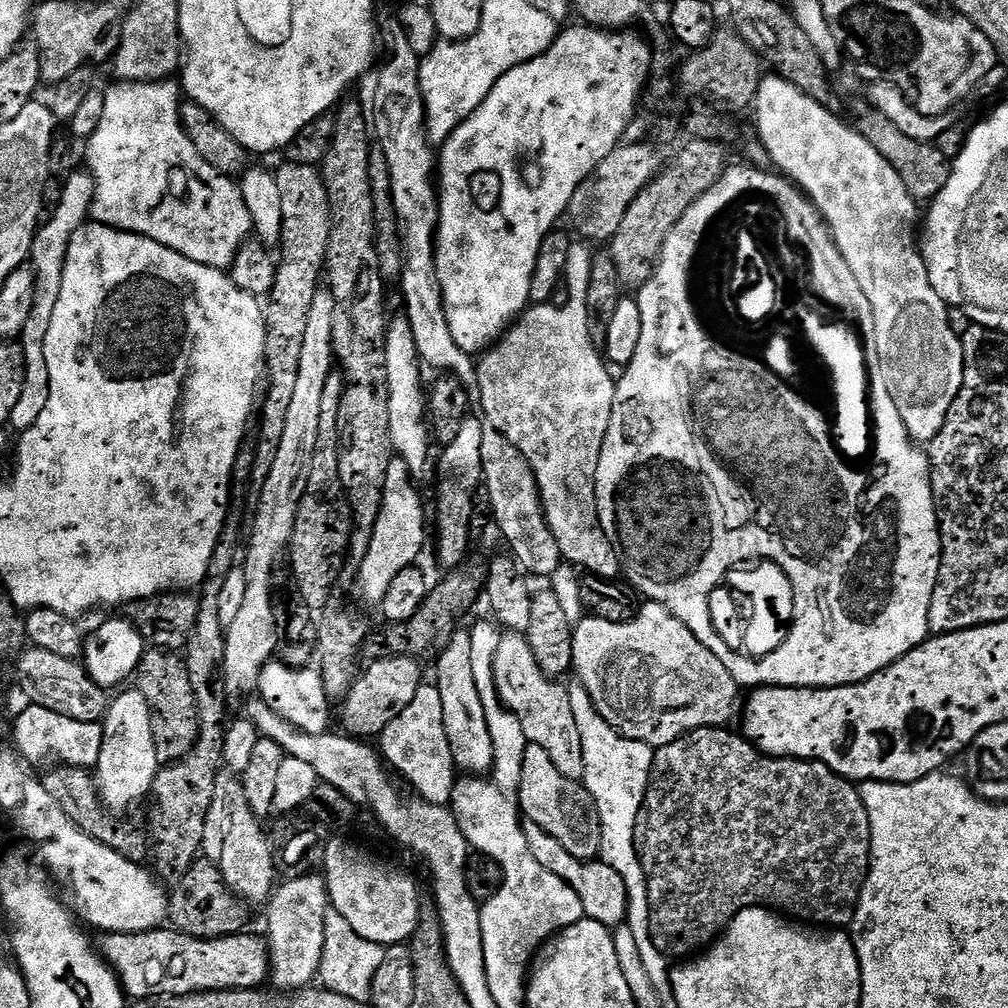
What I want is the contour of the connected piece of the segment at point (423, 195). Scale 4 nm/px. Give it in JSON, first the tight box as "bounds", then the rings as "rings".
{"bounds":[370,34,480,402],"rings":[[[396,34],[392,40],[392,57],[376,80],[372,108],[370,104],[370,124],[374,129],[375,143],[386,154],[386,162],[390,166],[394,210],[398,214],[400,246],[404,253],[404,268],[400,272],[398,287],[404,295],[404,304],[408,307],[406,315],[410,322],[410,330],[414,334],[414,346],[418,350],[421,361],[427,367],[429,364],[432,368],[441,368],[439,370],[441,373],[457,376],[466,390],[469,401],[476,402],[480,398],[476,373],[477,361],[473,353],[462,350],[462,346],[454,342],[454,334],[450,334],[450,322],[446,322],[444,295],[436,277],[436,227],[440,221],[440,198],[434,177],[438,172],[438,160],[434,155],[434,146],[428,140],[428,119],[424,109],[424,95],[420,89],[420,61],[421,57],[416,56],[414,50],[410,50],[404,35]]]}

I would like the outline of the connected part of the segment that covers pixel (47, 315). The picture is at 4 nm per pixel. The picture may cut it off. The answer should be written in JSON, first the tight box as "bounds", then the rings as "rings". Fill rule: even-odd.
{"bounds":[10,170,94,434],"rings":[[[73,170],[63,181],[64,189],[60,192],[60,201],[52,212],[52,217],[45,219],[37,227],[36,236],[32,240],[30,263],[36,281],[34,282],[34,306],[30,309],[30,319],[22,329],[19,346],[24,352],[24,385],[22,394],[18,394],[18,403],[14,405],[14,414],[10,424],[17,433],[23,434],[27,428],[38,422],[42,410],[46,410],[46,398],[50,398],[50,370],[46,370],[46,350],[44,339],[50,330],[50,321],[54,319],[54,309],[58,303],[58,294],[62,290],[62,270],[66,264],[66,254],[70,246],[70,238],[89,219],[94,198],[94,182],[92,174],[87,170]]]}

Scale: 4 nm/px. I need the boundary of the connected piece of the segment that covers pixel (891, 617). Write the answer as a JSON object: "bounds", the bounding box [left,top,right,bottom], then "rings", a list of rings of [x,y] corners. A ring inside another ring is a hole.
{"bounds":[596,192,940,690],"rings":[[[705,192],[700,195],[698,202],[694,206],[690,206],[690,210],[686,210],[686,214],[682,214],[678,226],[674,226],[674,230],[666,238],[664,248],[660,251],[660,263],[657,264],[656,271],[644,283],[643,288],[639,289],[638,299],[640,301],[640,309],[642,310],[642,339],[638,341],[638,350],[635,352],[634,358],[623,369],[624,377],[619,377],[616,380],[616,397],[614,398],[614,406],[610,414],[610,430],[606,430],[606,438],[602,442],[602,454],[598,458],[598,470],[596,471],[596,513],[600,519],[602,530],[608,535],[608,541],[610,541],[612,547],[616,549],[620,557],[623,579],[641,597],[644,595],[643,599],[645,601],[666,606],[666,610],[670,610],[670,614],[674,614],[674,618],[678,618],[678,622],[682,622],[686,626],[686,630],[690,630],[690,634],[694,634],[694,638],[698,638],[698,642],[702,642],[702,646],[706,646],[706,650],[710,650],[710,654],[714,654],[714,658],[718,658],[718,662],[722,662],[722,666],[726,666],[726,670],[730,670],[730,674],[736,679],[739,687],[744,688],[746,686],[748,690],[755,690],[757,688],[841,688],[847,684],[857,684],[863,680],[868,680],[875,673],[883,672],[885,668],[888,668],[896,660],[900,660],[905,654],[912,652],[917,645],[923,644],[930,634],[930,599],[933,598],[934,586],[938,582],[938,570],[940,569],[940,526],[936,522],[936,503],[932,497],[932,470],[930,461],[923,451],[919,452],[916,449],[919,447],[914,443],[912,437],[909,436],[906,426],[902,422],[902,414],[898,414],[898,406],[894,406],[894,398],[890,398],[890,390],[886,390],[886,378],[882,378],[882,374],[876,374],[876,378],[874,378],[874,388],[876,388],[874,390],[874,408],[876,408],[876,418],[878,418],[880,448],[878,448],[878,460],[876,460],[876,468],[873,468],[872,477],[865,478],[865,476],[853,475],[853,472],[845,471],[844,466],[833,455],[832,448],[828,447],[828,437],[825,436],[824,424],[821,423],[820,417],[816,415],[816,412],[812,412],[812,409],[802,404],[800,400],[797,400],[796,396],[793,396],[791,392],[787,392],[787,389],[784,389],[782,384],[777,384],[772,376],[754,370],[753,367],[749,366],[744,360],[740,360],[739,357],[730,358],[730,353],[726,348],[716,348],[716,344],[712,344],[712,340],[708,340],[708,336],[704,336],[704,332],[700,332],[700,328],[696,328],[695,320],[692,318],[691,309],[688,309],[687,297],[684,293],[684,277],[688,268],[688,262],[692,258],[692,252],[696,248],[696,242],[698,242],[698,238],[700,238],[700,234],[702,234],[708,218],[710,218],[708,214],[712,214],[710,212],[712,204],[708,200],[703,200],[703,198],[706,198]],[[759,532],[764,534],[764,540],[768,544],[765,544],[766,546],[754,546],[749,549],[748,545],[751,544],[748,543],[751,542],[752,536],[758,535]],[[749,551],[754,556],[770,556],[771,561],[778,562],[780,566],[787,569],[791,577],[790,586],[793,587],[793,618],[788,628],[788,636],[776,650],[759,658],[744,656],[741,652],[736,652],[730,646],[726,646],[726,642],[722,642],[722,638],[712,621],[712,611],[708,605],[708,599],[712,597],[712,591],[718,586],[718,578],[721,576],[721,573],[724,572],[725,568],[728,568],[728,565],[732,565],[733,561],[738,560],[741,556],[746,557]]]}

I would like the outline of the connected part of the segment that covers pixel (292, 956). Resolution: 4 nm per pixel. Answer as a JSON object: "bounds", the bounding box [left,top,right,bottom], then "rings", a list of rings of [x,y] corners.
{"bounds":[266,874,330,990],"rings":[[[305,874],[285,881],[273,891],[272,899],[266,905],[270,984],[276,990],[295,990],[309,987],[320,975],[322,950],[326,942],[324,923],[330,910],[330,901],[323,875]]]}

